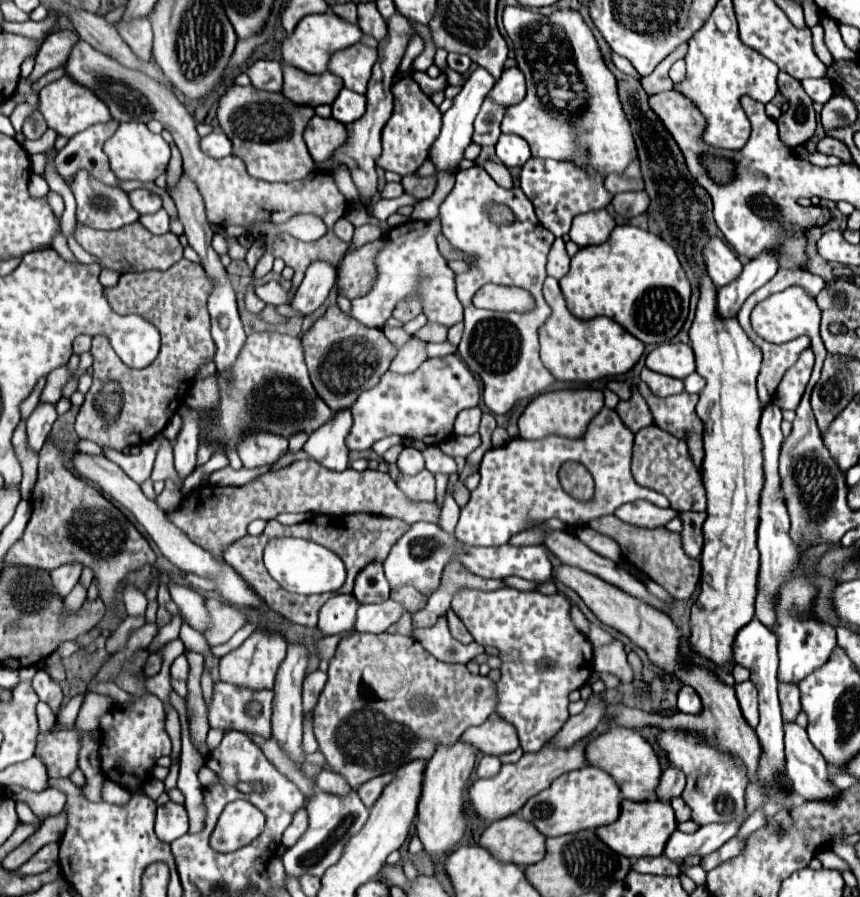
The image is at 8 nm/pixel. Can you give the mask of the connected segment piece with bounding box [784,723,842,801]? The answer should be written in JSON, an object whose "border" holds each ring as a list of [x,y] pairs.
{"border":[[[790,723],[784,727],[786,731],[786,773],[792,781],[794,793],[800,797],[800,801],[836,801],[842,793],[834,783],[830,783],[830,773],[826,761],[822,761],[822,755],[814,745],[810,745],[810,739],[806,735],[806,729],[798,727],[796,723]]]}

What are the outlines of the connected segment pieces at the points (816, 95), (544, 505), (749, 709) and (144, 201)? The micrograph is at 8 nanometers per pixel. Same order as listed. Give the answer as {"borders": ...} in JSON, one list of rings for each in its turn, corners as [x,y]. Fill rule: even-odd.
{"borders":[[[[808,79],[808,81],[802,83],[802,87],[804,87],[806,93],[808,93],[816,103],[820,103],[820,105],[824,105],[824,103],[830,99],[832,91],[834,91],[832,83],[828,83],[826,79]]],[[[604,407],[588,425],[580,439],[568,439],[550,435],[544,439],[522,439],[514,437],[508,445],[490,449],[480,463],[480,485],[472,491],[468,505],[460,513],[456,527],[456,537],[470,547],[490,547],[504,545],[508,539],[530,521],[548,521],[558,517],[566,525],[582,527],[590,519],[614,513],[620,505],[632,501],[650,501],[658,507],[668,507],[668,499],[656,491],[640,487],[630,473],[634,433],[626,429],[622,419],[614,409]],[[564,461],[584,463],[592,473],[596,489],[590,503],[580,503],[572,499],[558,481],[558,469]]],[[[752,681],[736,683],[734,689],[736,689],[736,697],[738,697],[738,703],[740,703],[740,709],[746,717],[746,721],[752,727],[756,727],[758,725],[758,695],[756,695],[754,683]]],[[[134,189],[128,193],[132,207],[140,213],[140,215],[150,215],[156,213],[162,207],[162,199],[156,193],[150,193],[146,189]]]]}

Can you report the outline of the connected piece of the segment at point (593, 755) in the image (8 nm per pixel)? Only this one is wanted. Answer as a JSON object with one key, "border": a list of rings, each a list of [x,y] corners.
{"border":[[[614,727],[614,729],[606,731],[604,735],[600,735],[588,743],[586,759],[590,765],[596,765],[596,767],[604,769],[606,773],[610,773],[616,779],[616,783],[620,785],[620,791],[626,799],[632,799],[632,801],[656,799],[656,787],[662,777],[660,759],[654,753],[652,745],[638,731],[624,729],[624,727]]]}

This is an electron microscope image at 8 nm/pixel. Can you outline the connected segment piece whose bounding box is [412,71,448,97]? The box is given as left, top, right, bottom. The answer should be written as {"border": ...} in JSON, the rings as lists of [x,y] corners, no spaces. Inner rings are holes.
{"border":[[[414,71],[414,81],[420,85],[420,89],[428,95],[428,97],[432,97],[434,93],[438,93],[438,91],[442,91],[442,89],[446,89],[448,87],[448,79],[446,79],[446,75],[442,73],[440,77],[436,77],[436,79],[432,79],[432,77],[428,77],[426,73],[420,73],[420,71]]]}

